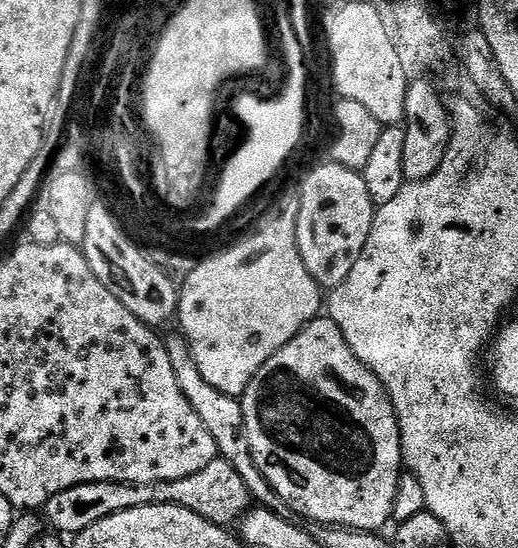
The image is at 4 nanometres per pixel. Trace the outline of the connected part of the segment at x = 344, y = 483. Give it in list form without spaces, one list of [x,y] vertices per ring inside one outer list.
[[[318,315],[287,346],[279,349],[274,356],[267,358],[267,362],[255,374],[255,378],[247,386],[245,395],[240,397],[241,409],[243,410],[243,422],[245,423],[245,437],[251,450],[253,464],[263,474],[263,478],[275,490],[275,494],[280,498],[282,505],[294,512],[294,517],[305,520],[317,520],[321,526],[336,526],[338,528],[353,528],[357,532],[376,532],[382,531],[381,527],[385,523],[393,520],[393,507],[395,506],[395,490],[397,483],[401,481],[403,475],[403,465],[401,458],[400,426],[397,424],[396,410],[393,403],[389,400],[385,387],[379,382],[379,378],[371,371],[367,365],[358,358],[347,346],[343,338],[343,330],[328,315]]]

